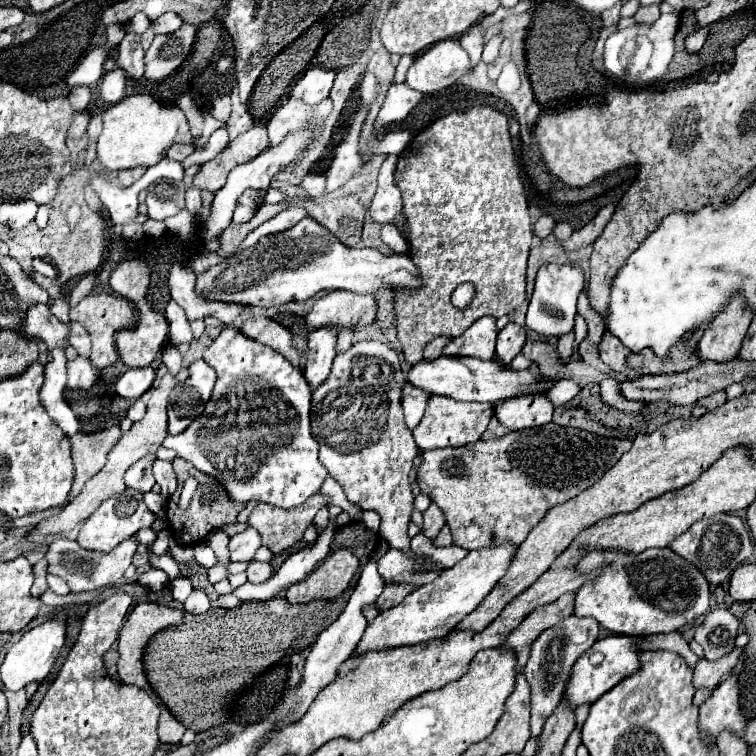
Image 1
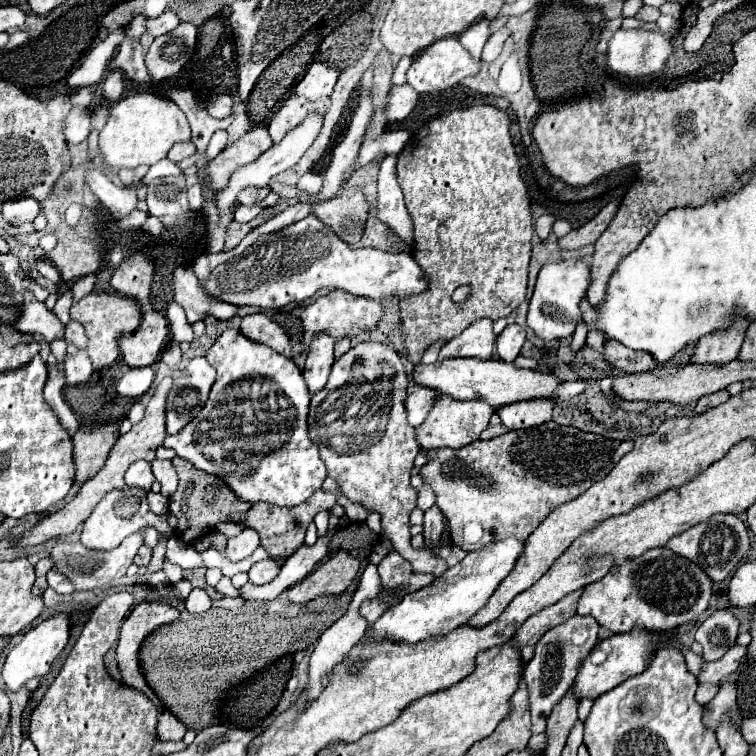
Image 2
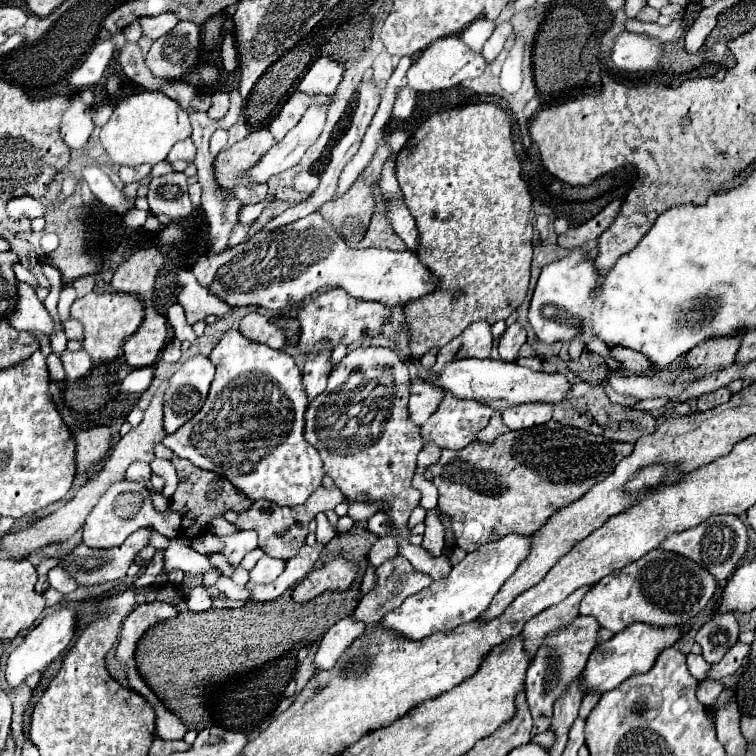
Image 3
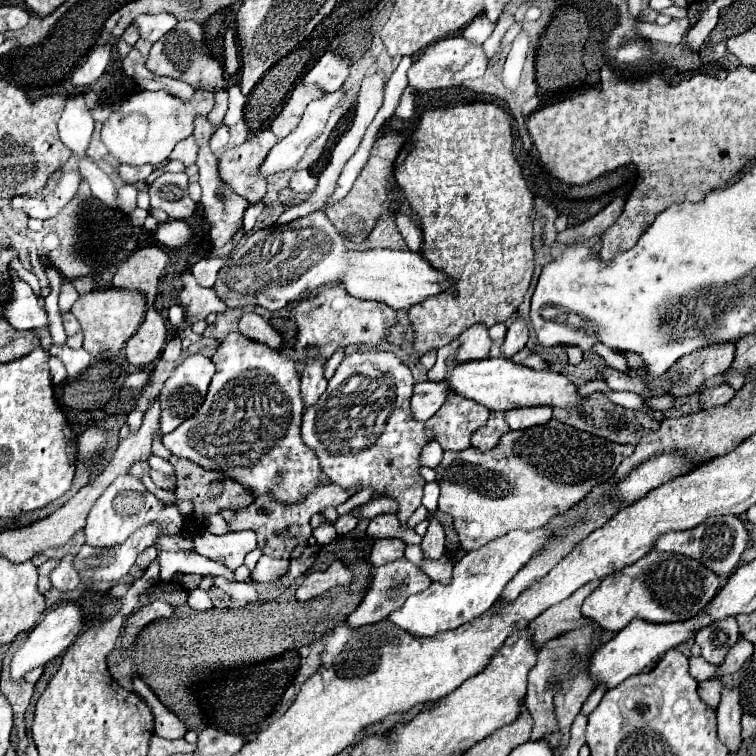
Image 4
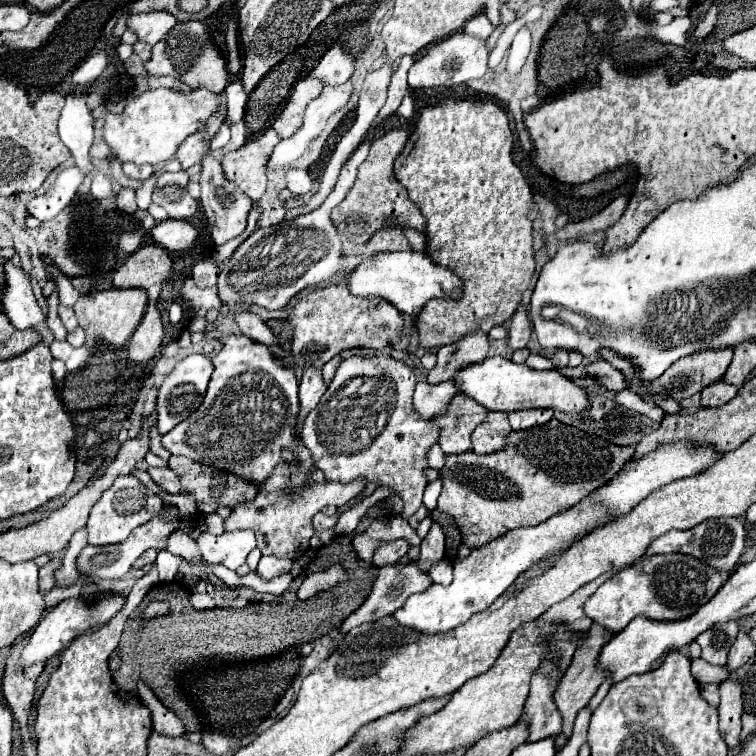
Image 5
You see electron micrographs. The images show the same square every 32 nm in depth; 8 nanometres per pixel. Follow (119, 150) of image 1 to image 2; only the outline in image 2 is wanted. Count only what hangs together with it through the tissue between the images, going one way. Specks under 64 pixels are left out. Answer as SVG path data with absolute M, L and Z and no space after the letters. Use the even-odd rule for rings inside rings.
M144 92L132 94L114 104L108 122L100 132L100 148L104 164L110 168L136 168L140 164L156 164L166 158L168 150L176 142L190 140L190 124L184 112L166 96Z

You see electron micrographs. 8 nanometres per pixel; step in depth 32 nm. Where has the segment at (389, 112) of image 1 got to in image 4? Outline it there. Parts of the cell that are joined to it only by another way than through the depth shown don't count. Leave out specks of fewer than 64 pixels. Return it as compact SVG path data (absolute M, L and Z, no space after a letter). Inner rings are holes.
M410 86L402 94L402 100L400 100L396 112L398 112L398 118L404 118L404 120L408 120L412 116L412 112L414 112L414 90Z

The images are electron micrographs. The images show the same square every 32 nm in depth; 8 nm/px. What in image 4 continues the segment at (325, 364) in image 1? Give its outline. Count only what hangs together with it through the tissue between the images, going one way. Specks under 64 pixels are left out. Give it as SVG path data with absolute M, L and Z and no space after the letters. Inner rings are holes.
M306 364L302 372L302 386L300 394L304 400L304 412L318 402L318 398L326 390L326 378L324 378L324 364Z

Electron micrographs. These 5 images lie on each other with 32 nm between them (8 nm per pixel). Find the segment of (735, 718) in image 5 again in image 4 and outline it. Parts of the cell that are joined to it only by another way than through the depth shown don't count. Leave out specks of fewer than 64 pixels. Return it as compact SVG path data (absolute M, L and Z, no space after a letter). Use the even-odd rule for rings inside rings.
M723 685L718 705L718 736L730 752L742 748L741 716L739 687Z

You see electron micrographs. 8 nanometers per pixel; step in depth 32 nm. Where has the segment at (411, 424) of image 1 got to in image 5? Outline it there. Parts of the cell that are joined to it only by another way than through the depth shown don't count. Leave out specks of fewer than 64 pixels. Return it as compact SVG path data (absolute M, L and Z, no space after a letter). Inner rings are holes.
M448 380L444 384L428 384L428 382L418 382L416 392L414 392L414 406L422 416L436 416L436 412L446 412L452 398L460 394L460 388L456 386L454 380Z

